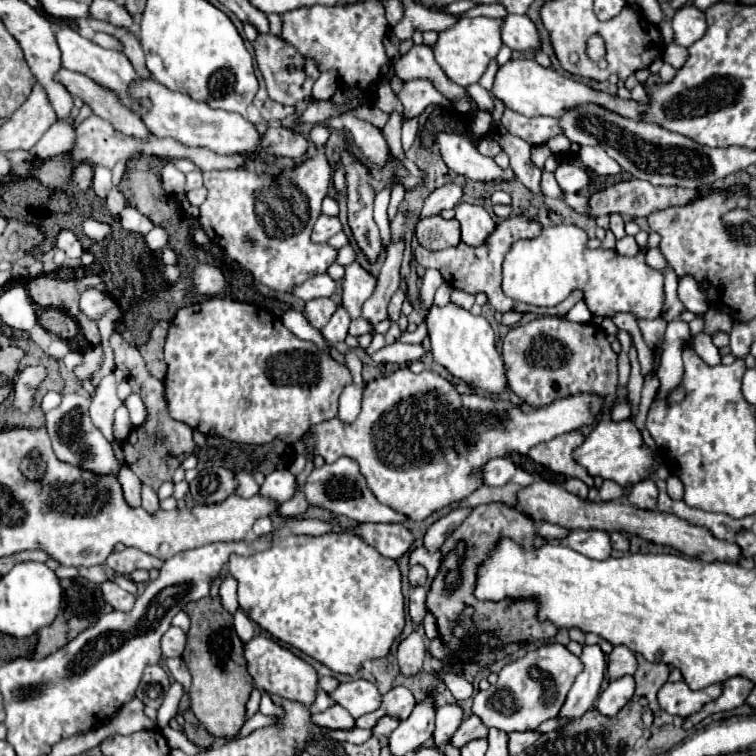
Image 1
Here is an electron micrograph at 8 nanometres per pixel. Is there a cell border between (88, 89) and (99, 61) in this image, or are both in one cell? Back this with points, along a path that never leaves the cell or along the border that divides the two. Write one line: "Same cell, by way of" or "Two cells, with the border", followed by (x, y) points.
Two cells, with the border (63, 67), (80, 74), (85, 74), (88, 78), (94, 80), (96, 84), (111, 90), (128, 110), (140, 116)

